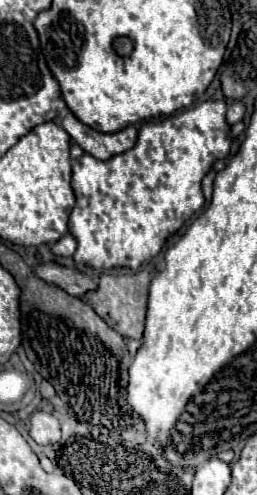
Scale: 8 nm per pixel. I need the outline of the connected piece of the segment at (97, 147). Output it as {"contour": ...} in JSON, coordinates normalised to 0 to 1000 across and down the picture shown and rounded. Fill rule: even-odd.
{"contour":[[[276,226],[245,238],[245,259],[331,307],[346,307],[354,315],[370,315],[385,323],[424,323],[432,315],[518,299],[518,291],[533,283],[533,263],[518,255],[494,255],[463,267],[401,271],[401,267],[346,259],[315,242],[300,242]]]}

